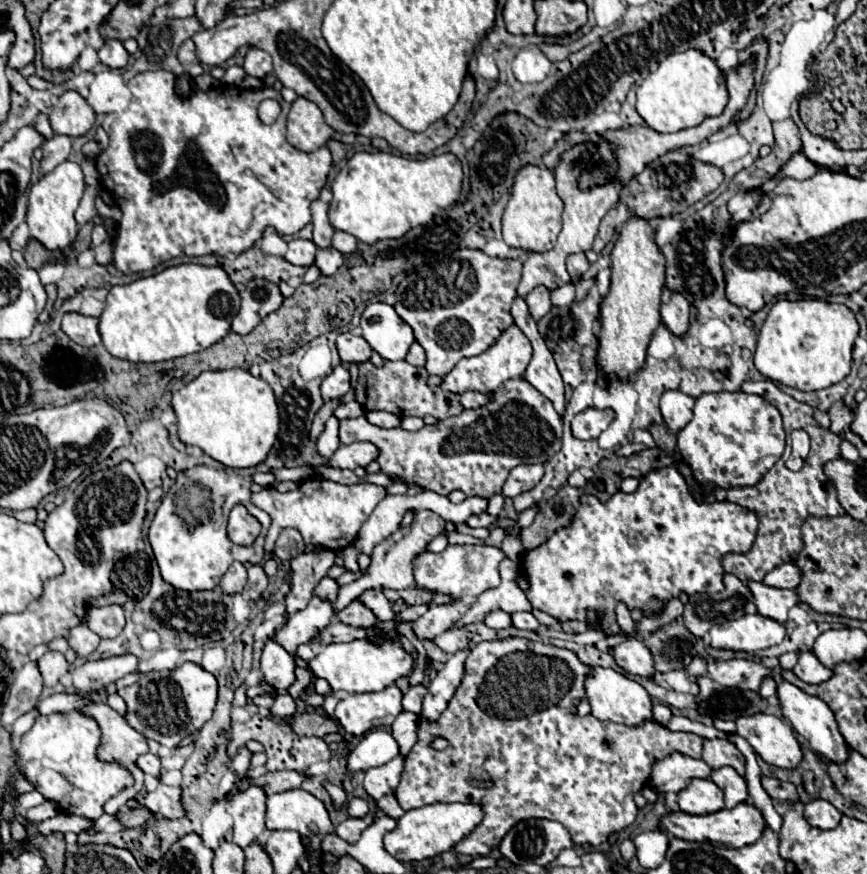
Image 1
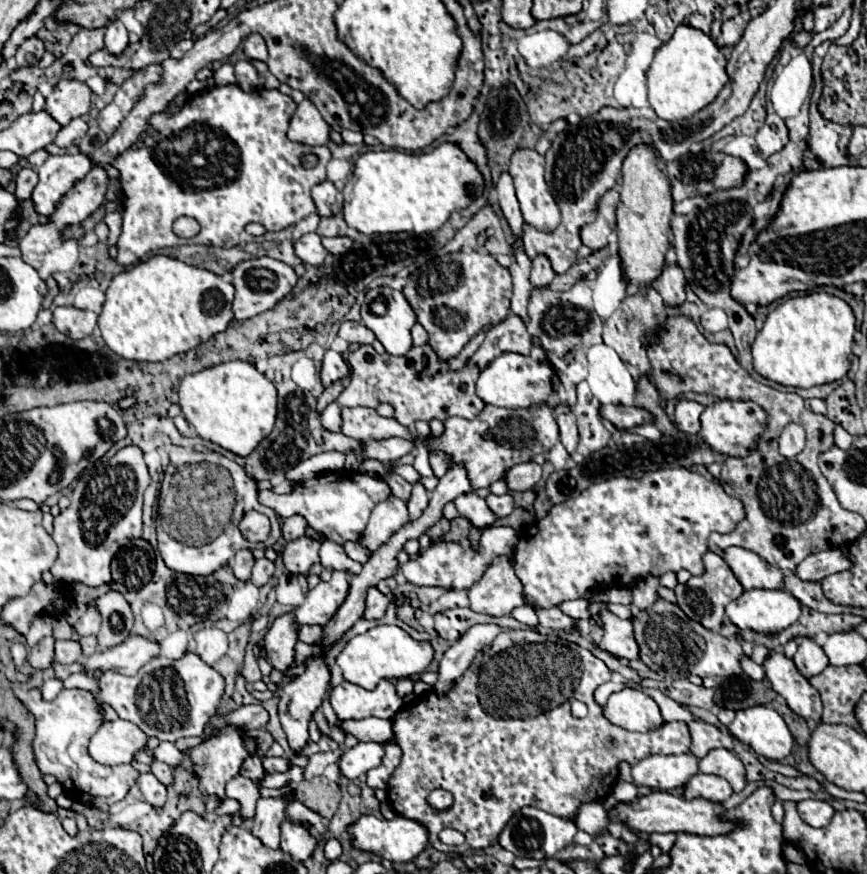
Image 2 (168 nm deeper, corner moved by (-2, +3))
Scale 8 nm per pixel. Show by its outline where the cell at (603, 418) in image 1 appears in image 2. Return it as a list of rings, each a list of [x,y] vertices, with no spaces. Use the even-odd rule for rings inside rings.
[[[608,404],[608,406],[602,406],[600,412],[602,412],[602,418],[612,422],[620,430],[650,424],[654,420],[654,416],[648,410],[636,408],[636,406],[612,406],[612,404]]]

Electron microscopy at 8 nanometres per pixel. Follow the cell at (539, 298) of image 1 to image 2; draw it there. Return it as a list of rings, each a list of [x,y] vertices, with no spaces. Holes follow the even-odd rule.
[[[538,254],[538,258],[532,260],[532,270],[530,270],[532,286],[548,286],[554,276],[556,274],[550,266],[550,260],[544,254]]]

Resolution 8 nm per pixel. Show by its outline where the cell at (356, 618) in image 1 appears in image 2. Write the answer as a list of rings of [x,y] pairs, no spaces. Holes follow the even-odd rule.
[[[372,586],[372,588],[368,590],[364,618],[366,618],[366,620],[382,620],[390,602],[392,602],[392,600],[390,600],[388,596],[384,596],[378,588],[374,588],[374,586]]]

